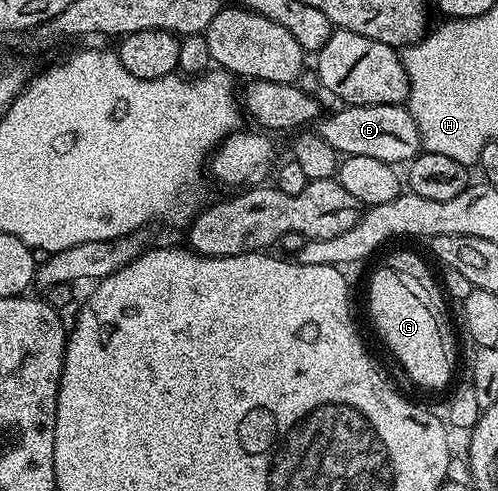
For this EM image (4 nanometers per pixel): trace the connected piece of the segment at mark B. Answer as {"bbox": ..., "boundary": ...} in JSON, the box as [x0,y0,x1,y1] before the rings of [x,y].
{"bbox":[317,104,421,166],"boundary":[[[353,104],[340,109],[332,116],[324,115],[317,124],[317,135],[329,142],[335,152],[343,156],[377,158],[396,166],[406,165],[419,155],[421,141],[410,108],[403,104]]]}

